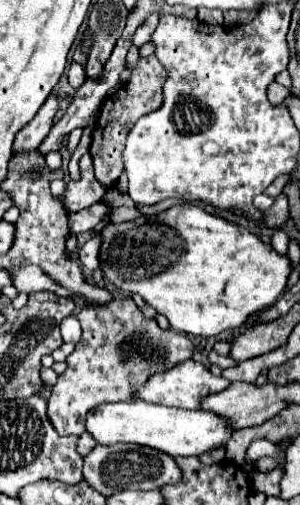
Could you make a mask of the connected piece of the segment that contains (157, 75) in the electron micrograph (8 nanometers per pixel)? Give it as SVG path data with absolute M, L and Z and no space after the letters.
M154 54L140 58L136 68L132 70L132 78L126 86L122 86L116 92L108 94L98 120L96 120L96 128L92 130L92 142L90 142L90 156L94 162L94 174L98 178L98 182L106 188L112 188L120 174L122 174L122 150L124 150L124 140L128 136L128 132L132 130L134 122L154 110L158 110L158 106L162 106L162 82L166 82L166 70L162 70L162 64L158 62L158 58Z

